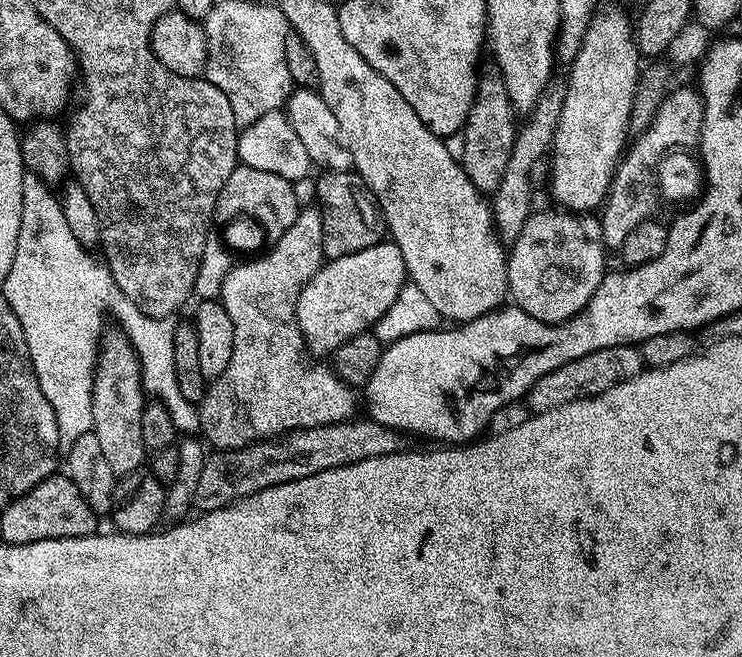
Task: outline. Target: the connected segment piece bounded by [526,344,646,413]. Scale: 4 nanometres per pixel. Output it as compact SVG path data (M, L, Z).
M623 344L613 348L594 350L582 358L574 358L574 362L566 362L566 366L558 366L558 370L550 370L529 390L526 403L533 413L554 410L558 406L566 406L568 402L584 400L588 396L597 396L618 382L626 382L640 372L645 371L646 365L639 347Z

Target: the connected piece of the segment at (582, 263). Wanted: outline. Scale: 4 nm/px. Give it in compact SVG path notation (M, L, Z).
M555 210L556 212L540 212L533 211L528 217L527 222L522 226L522 234L518 234L518 238L510 246L507 253L508 258L508 290L515 307L521 308L526 314L530 314L534 318L538 318L547 324L560 324L563 320L568 320L572 316L576 316L590 302L590 298L594 294L594 290L598 290L598 286L603 282L606 275L606 267L604 268L604 252L606 253L606 245L600 235L600 221L592 214L577 214L567 210Z

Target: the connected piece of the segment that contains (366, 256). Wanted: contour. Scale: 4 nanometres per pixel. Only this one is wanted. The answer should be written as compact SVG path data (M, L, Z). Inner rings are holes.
M378 242L366 250L358 250L358 254L346 254L346 258L321 264L296 303L296 321L304 333L307 351L313 357L324 358L336 353L342 342L369 331L394 304L407 275L402 250L391 242Z

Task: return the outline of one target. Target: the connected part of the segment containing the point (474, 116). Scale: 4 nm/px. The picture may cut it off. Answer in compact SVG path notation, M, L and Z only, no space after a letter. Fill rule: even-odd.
M495 70L481 71L476 82L474 102L462 129L464 145L458 151L458 159L466 178L470 178L472 185L482 194L495 192L502 182L502 174L506 174L506 162L510 162L518 131L516 119L517 113L506 94L500 73Z

